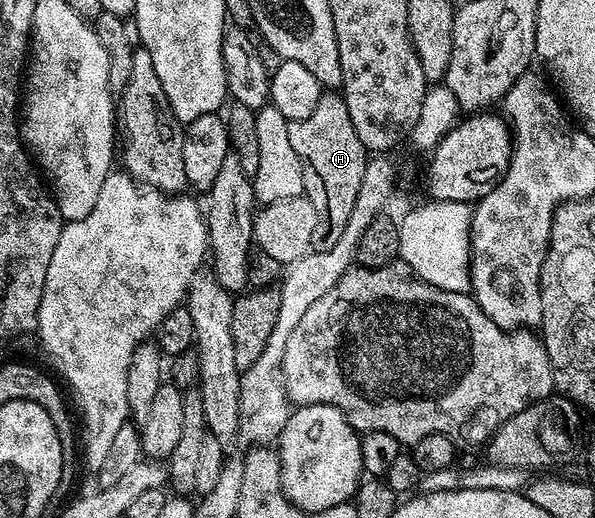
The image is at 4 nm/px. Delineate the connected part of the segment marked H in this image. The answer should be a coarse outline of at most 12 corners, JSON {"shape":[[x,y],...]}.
{"shape":[[344,95],[287,134],[315,206],[313,248],[335,246],[367,163]]}

